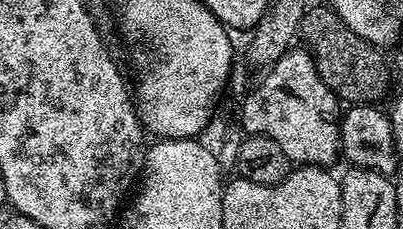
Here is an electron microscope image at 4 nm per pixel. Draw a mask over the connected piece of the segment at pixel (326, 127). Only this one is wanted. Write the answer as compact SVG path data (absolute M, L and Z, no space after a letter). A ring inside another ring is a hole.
M290 49L275 65L267 68L264 80L249 93L240 107L240 115L244 118L242 127L245 132L265 135L274 141L282 153L293 165L307 165L309 167L327 168L341 154L340 149L340 121L342 118L342 103L336 94L328 88L326 81L318 73L312 55L306 49Z

